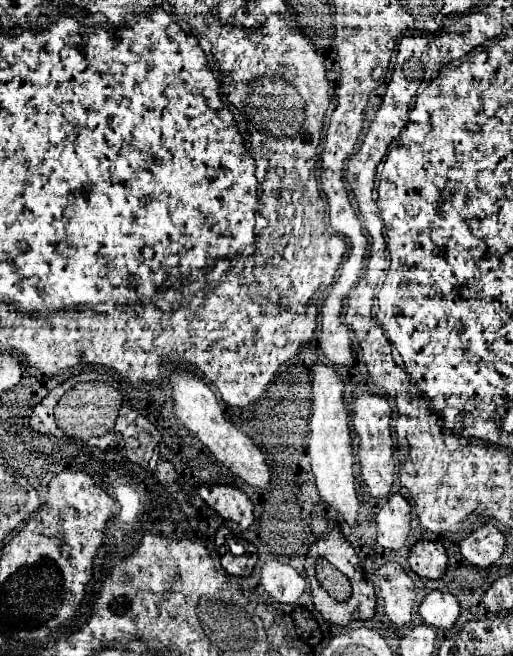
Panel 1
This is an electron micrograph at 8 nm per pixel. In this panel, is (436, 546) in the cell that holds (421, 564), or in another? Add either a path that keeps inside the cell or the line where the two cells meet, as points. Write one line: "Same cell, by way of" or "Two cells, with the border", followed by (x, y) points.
Same cell, by way of (425, 552)

